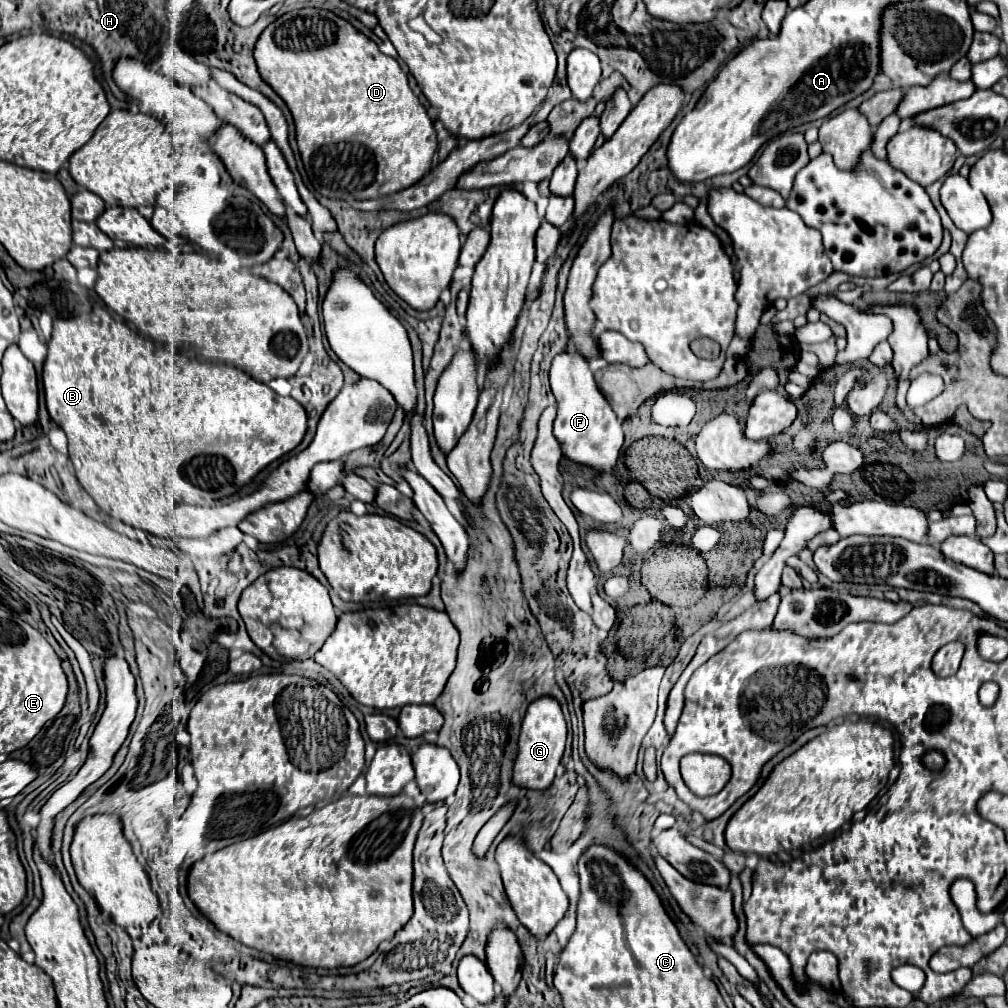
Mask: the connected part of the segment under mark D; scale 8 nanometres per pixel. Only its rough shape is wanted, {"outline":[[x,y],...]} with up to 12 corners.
{"outline":[[327,9],[255,45],[329,199],[403,191],[437,133],[407,75]]}

